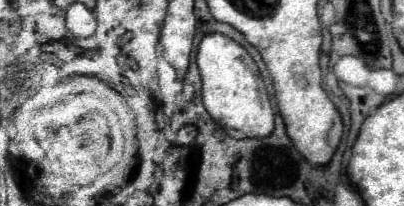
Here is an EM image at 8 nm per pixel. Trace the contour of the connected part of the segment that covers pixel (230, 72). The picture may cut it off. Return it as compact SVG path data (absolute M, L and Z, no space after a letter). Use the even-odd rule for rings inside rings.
M209 33L197 47L197 67L201 73L203 105L215 123L235 137L267 137L273 131L273 109L253 57L231 37Z

